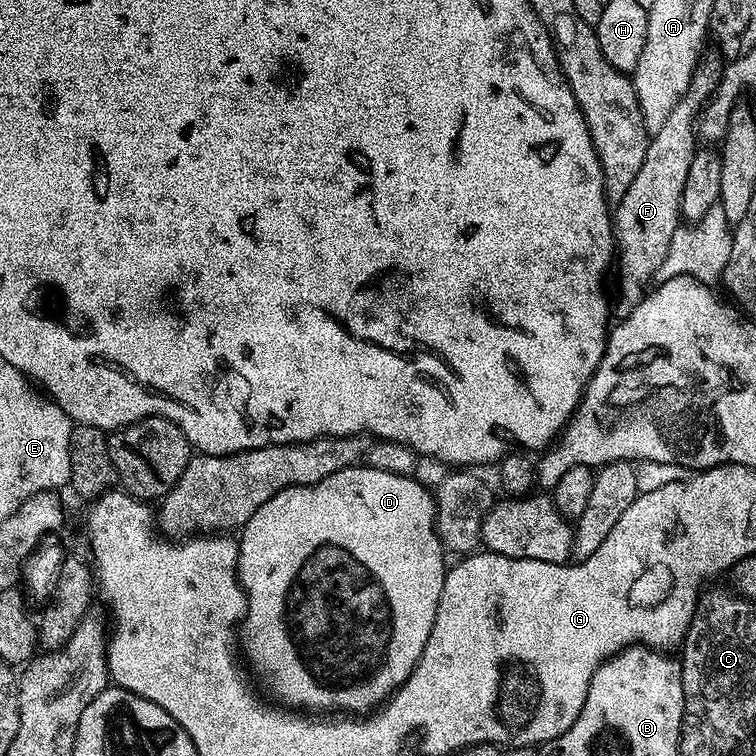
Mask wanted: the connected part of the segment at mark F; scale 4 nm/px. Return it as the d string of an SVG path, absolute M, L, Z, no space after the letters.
M704 58L697 64L694 74L690 78L690 86L686 90L686 94L680 99L678 106L674 106L674 110L670 110L670 118L666 118L662 130L651 133L646 158L642 162L642 166L638 166L638 174L634 174L634 183L615 205L614 240L618 245L618 264L620 260L620 292L624 295L628 306L635 306L644 299L650 285L657 279L662 262L666 262L666 254L670 250L670 242L674 238L677 228L681 227L682 189L686 187L686 173L690 170L690 162L698 151L698 145L696 145L698 121L705 104L711 100L716 92L716 87L720 84L722 64L719 59L716 60Z

